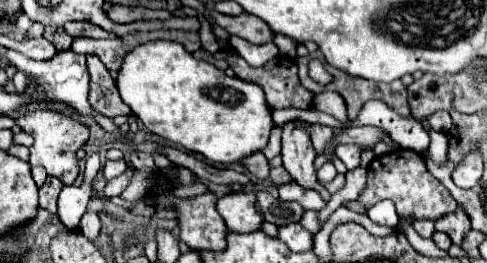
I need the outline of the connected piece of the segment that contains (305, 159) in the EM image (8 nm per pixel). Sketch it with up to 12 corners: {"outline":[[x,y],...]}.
{"outline":[[311,123],[283,125],[283,167],[295,183],[329,191],[317,181]]}

